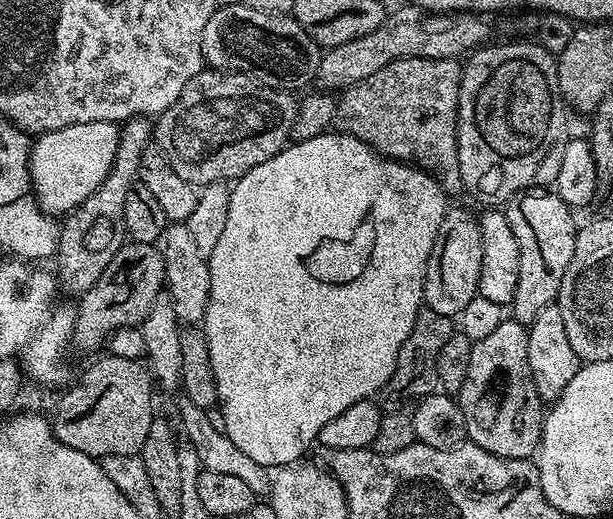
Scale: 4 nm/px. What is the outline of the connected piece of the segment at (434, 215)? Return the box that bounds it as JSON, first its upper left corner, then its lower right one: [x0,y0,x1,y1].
[204,131,448,467]

